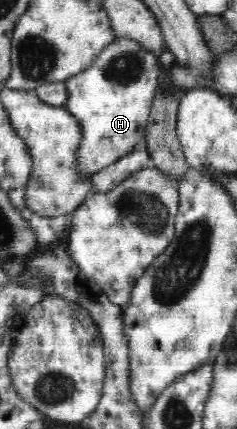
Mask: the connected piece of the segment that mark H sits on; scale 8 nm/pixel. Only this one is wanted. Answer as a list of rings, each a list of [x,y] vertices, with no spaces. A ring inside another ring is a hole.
[[[118,38],[100,52],[88,69],[76,73],[75,76],[65,81],[68,99],[64,103],[64,108],[74,114],[82,126],[83,141],[76,153],[76,167],[74,167],[80,176],[92,177],[97,171],[107,168],[120,157],[130,153],[143,139],[143,131],[148,123],[156,89],[163,79],[160,76],[160,63],[158,62],[160,58],[162,57],[142,48],[136,40]]]

